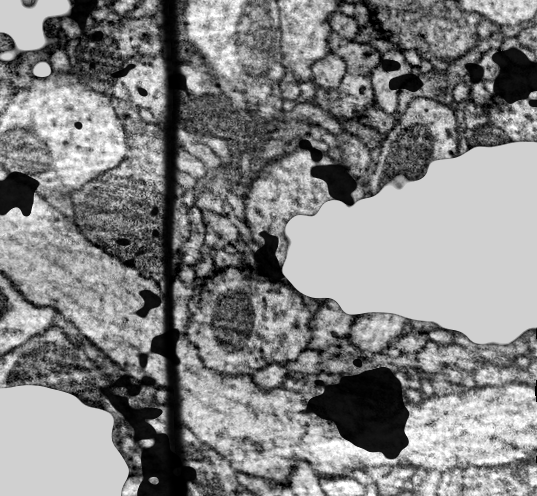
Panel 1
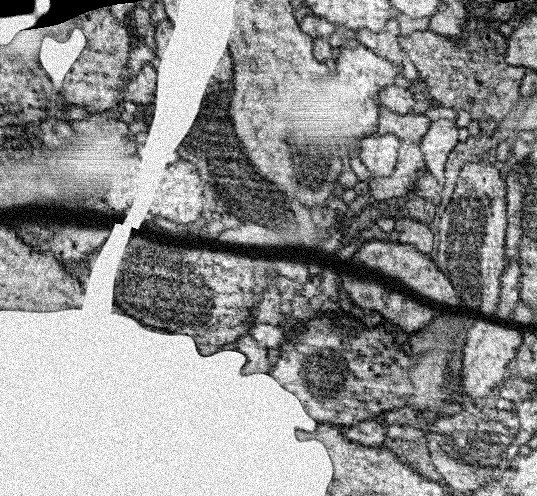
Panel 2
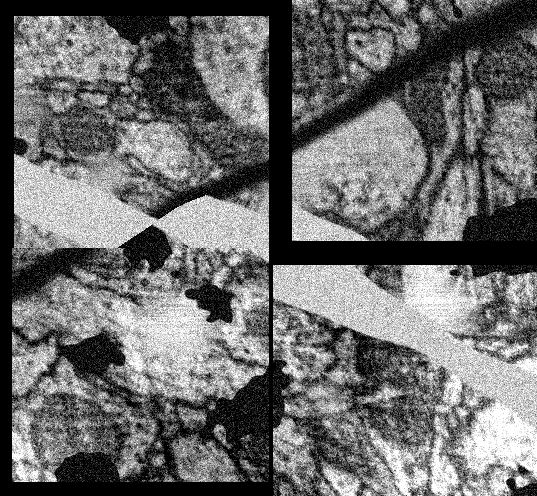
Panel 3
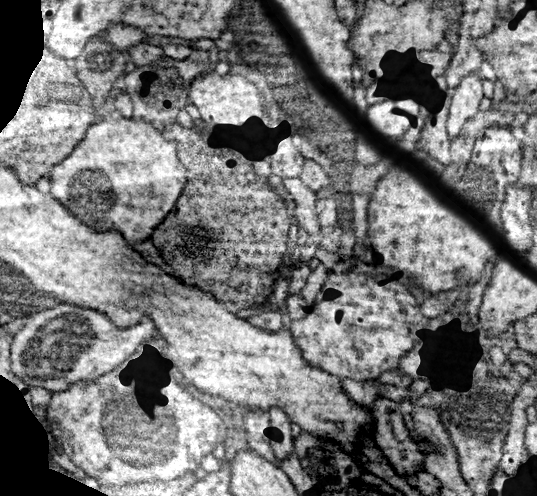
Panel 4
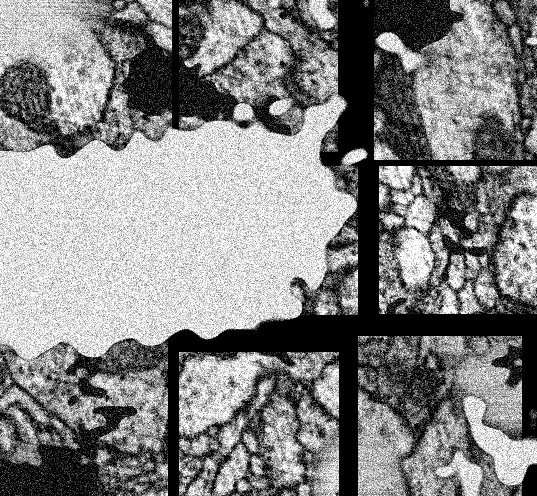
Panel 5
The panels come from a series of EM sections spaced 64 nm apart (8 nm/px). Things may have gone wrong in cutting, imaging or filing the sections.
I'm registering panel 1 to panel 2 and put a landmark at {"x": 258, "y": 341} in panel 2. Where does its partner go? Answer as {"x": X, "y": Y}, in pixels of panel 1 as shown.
{"x": 182, "y": 282}

